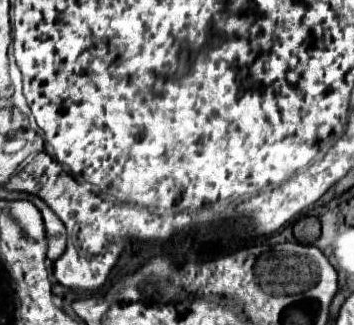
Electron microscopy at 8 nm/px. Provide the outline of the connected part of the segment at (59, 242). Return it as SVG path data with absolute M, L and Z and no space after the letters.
M32 196L30 202L40 210L42 218L44 218L46 238L48 238L48 252L46 252L46 256L48 256L48 260L54 262L66 250L66 230L64 230L64 224L60 222L60 218L56 218L56 214L52 214L48 210L48 206L40 198Z

